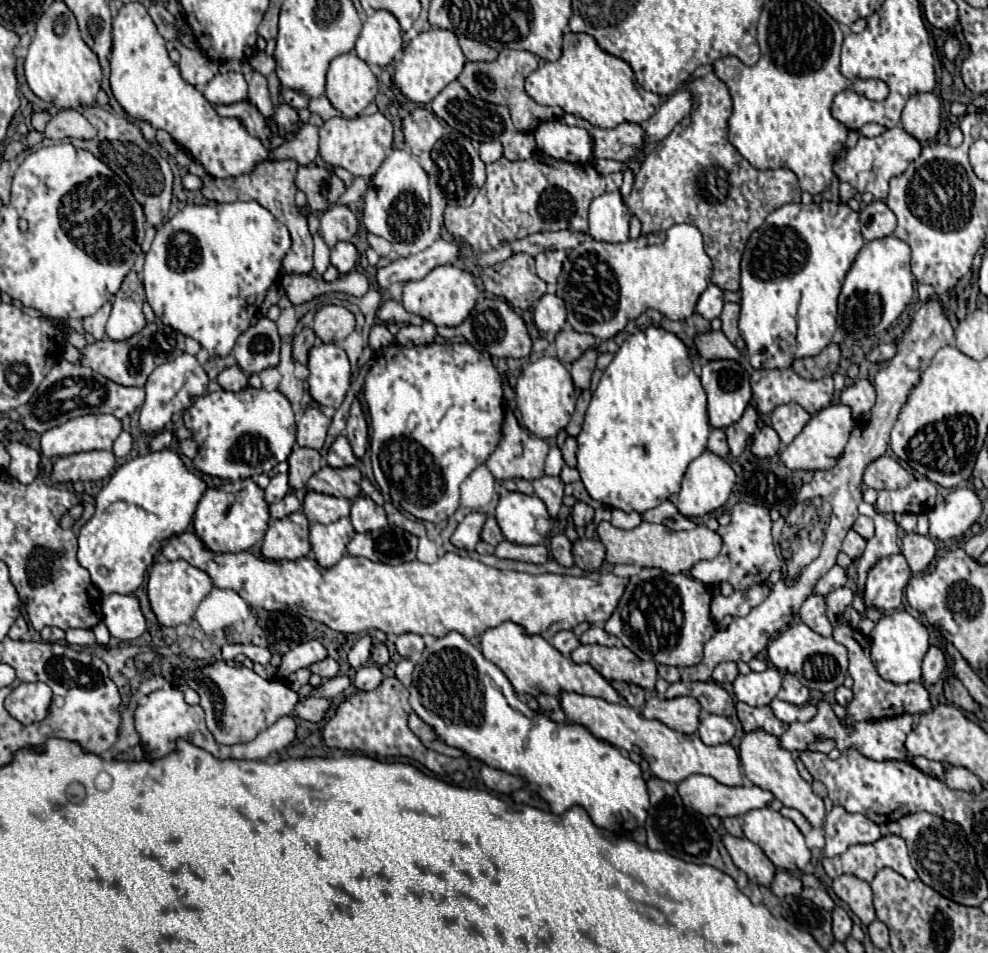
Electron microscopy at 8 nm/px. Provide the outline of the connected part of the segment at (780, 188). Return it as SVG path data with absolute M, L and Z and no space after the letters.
M711 72L701 78L691 80L687 84L687 90L693 96L693 110L691 110L689 126L679 136L665 138L663 142L655 144L655 148L647 154L647 158L641 164L641 170L635 174L635 182L633 182L631 196L627 198L627 206L643 224L641 234L667 230L673 224L683 224L683 222L699 228L699 232L705 238L705 252L713 260L711 282L715 286L719 286L721 290L737 292L739 290L739 262L741 262L743 250L745 250L745 244L747 244L751 232L755 232L763 224L763 220L777 208L791 204L791 202L801 202L801 190L797 184L797 176L791 170L787 170L787 168L755 170L729 144L727 118L731 116L733 102L731 102L731 94L729 94L725 82L721 82Z

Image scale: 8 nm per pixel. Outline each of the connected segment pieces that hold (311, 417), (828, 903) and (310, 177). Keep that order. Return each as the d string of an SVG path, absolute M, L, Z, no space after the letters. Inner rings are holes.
M307 408L297 424L297 444L321 450L331 420L319 408Z
M803 888L801 896L807 898L807 900L811 900L813 904L817 904L819 908L825 908L825 910L831 910L835 906L833 900L831 900L831 896L825 890L821 890L821 888Z
M299 166L295 176L295 186L305 192L307 204L313 212L323 212L335 206L337 198L345 192L343 182L335 176L329 166Z

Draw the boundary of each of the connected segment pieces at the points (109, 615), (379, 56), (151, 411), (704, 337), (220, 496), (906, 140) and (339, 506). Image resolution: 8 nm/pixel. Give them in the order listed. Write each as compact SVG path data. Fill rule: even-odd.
M105 596L101 602L103 624L117 640L137 640L145 632L139 600L131 596Z
M375 10L363 22L363 30L355 42L355 52L367 64L387 66L401 50L401 28L397 18L387 10Z
M181 354L175 360L157 366L151 372L151 376L147 378L147 384L145 384L147 396L145 396L145 402L141 406L141 418L139 418L141 428L145 432L163 430L165 424L171 420L173 412L185 410L191 404L193 396L199 396L199 394L207 392L207 384L209 384L209 378L207 378L205 370L197 362L197 358L191 356L191 354ZM177 402L179 402L179 406L177 406Z
M705 332L695 336L695 348L701 358L705 360L719 360L719 358L731 358L739 360L741 352L723 336L723 332Z
M247 480L243 484L243 490L235 492L235 494L209 488L201 496L195 516L193 516L195 534L201 538L201 542L207 550L217 552L217 554L249 550L259 540L263 540L267 522L269 522L269 508L263 500L263 490L253 480Z
M901 126L885 130L881 136L875 138L859 138L857 146L853 150L847 152L847 156L839 162L835 162L833 172L841 182L851 184L857 192L871 192L875 196L875 200L885 200L887 192L889 192L889 178L893 176L901 176L907 166L917 160L921 154L921 146L919 142L907 134Z
M307 492L303 500L303 514L309 518L309 522L321 522L329 524L343 516L349 516L351 502L347 498L335 498L319 492Z

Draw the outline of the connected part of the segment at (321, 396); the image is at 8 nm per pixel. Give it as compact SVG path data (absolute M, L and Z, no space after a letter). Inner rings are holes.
M315 344L309 352L309 394L319 406L339 408L351 382L351 368L345 350L337 344Z

